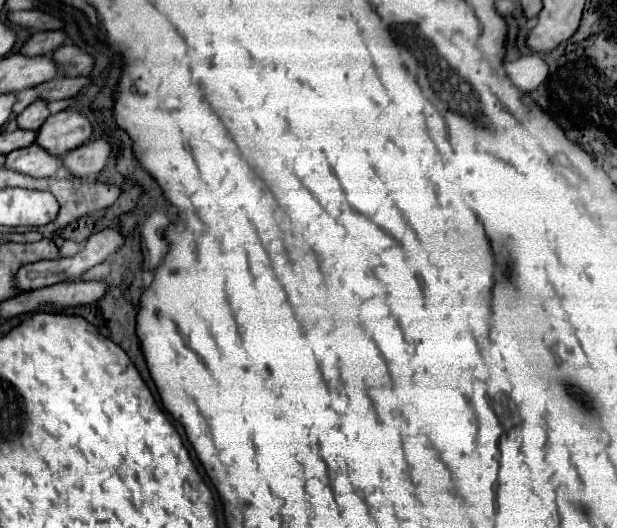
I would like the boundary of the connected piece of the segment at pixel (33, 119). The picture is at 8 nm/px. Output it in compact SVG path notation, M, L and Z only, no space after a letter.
M38 99L34 101L32 105L28 105L16 119L18 123L18 129L24 129L24 131L36 131L40 129L40 125L46 121L46 117L50 115L48 107L46 107L46 101Z

